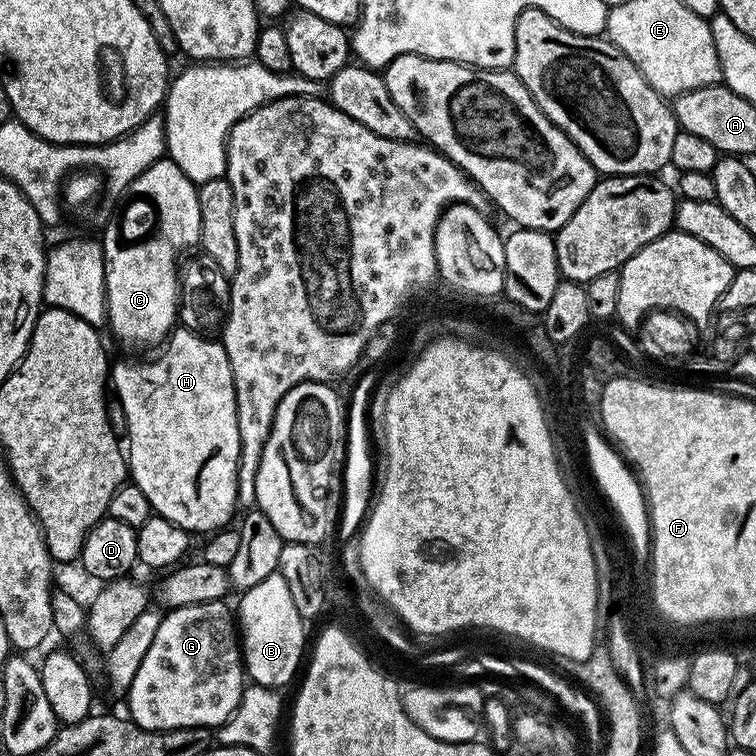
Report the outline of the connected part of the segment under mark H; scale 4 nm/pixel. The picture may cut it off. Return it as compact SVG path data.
M183 326L173 331L159 352L157 360L144 360L141 364L136 360L120 360L110 368L110 384L114 392L116 388L128 427L126 459L130 480L150 498L155 515L182 526L190 534L213 534L229 527L232 515L238 512L240 435L230 358L226 358L219 339L200 336Z

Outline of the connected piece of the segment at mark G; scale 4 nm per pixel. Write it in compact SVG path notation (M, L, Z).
M215 600L173 608L161 619L138 675L126 694L127 715L146 730L219 729L234 714L246 687L238 624L227 603Z

